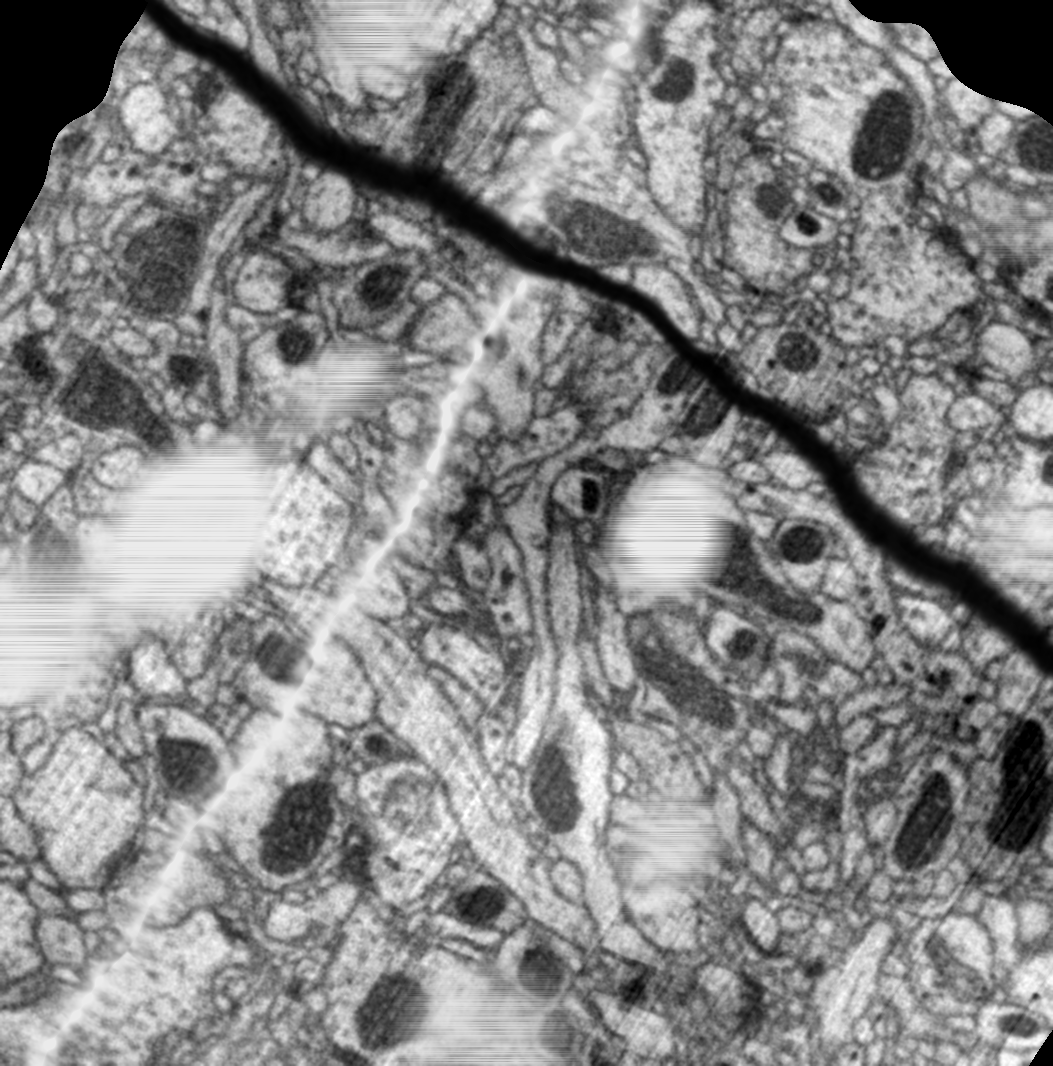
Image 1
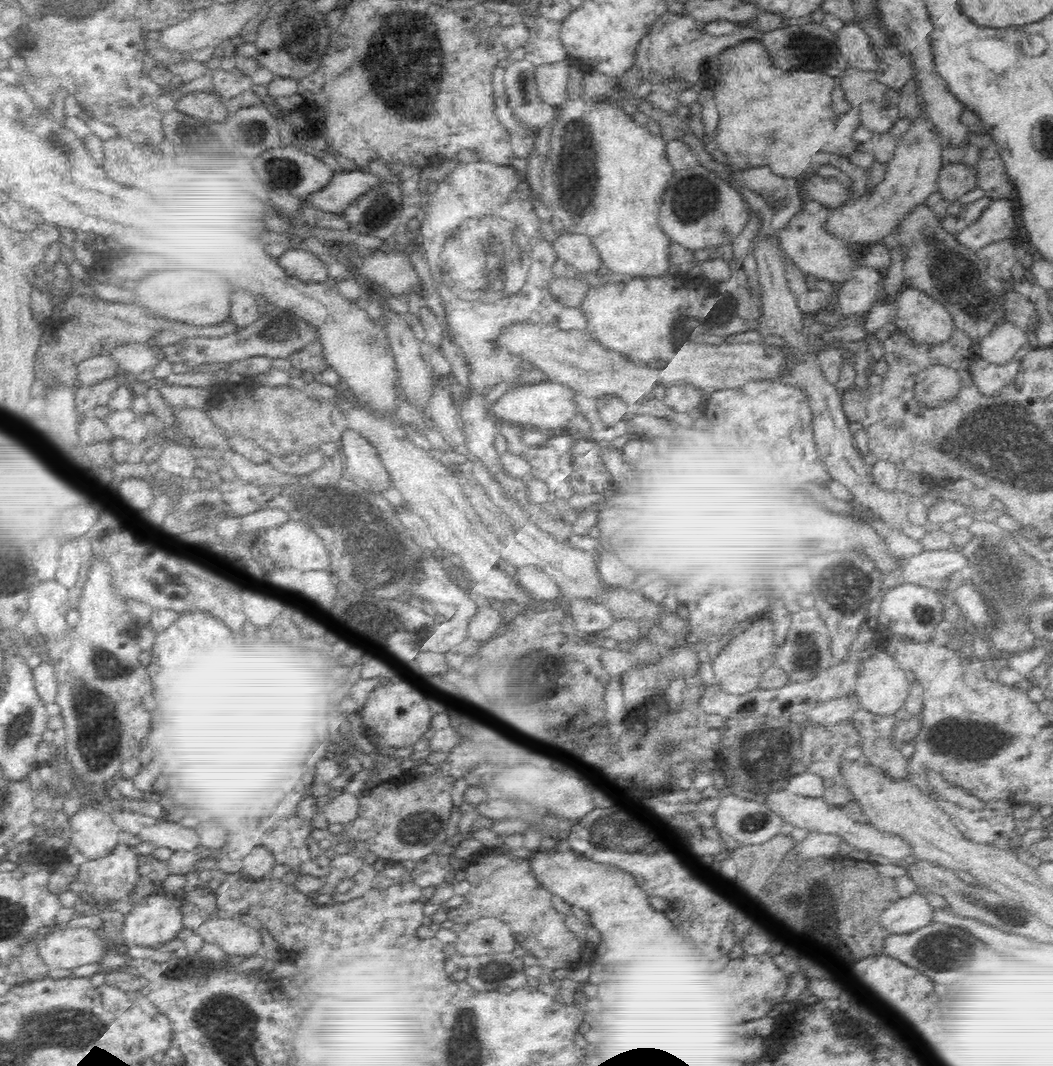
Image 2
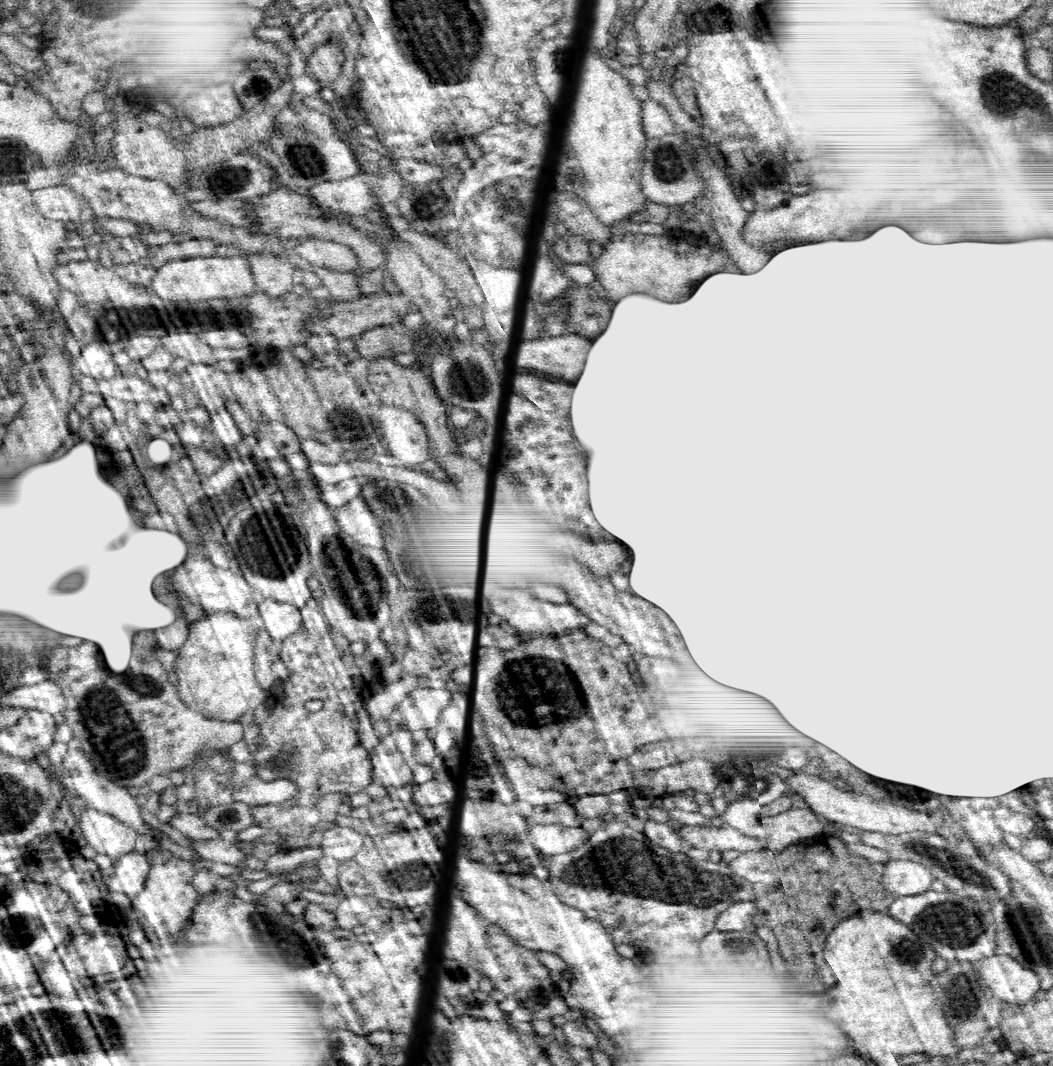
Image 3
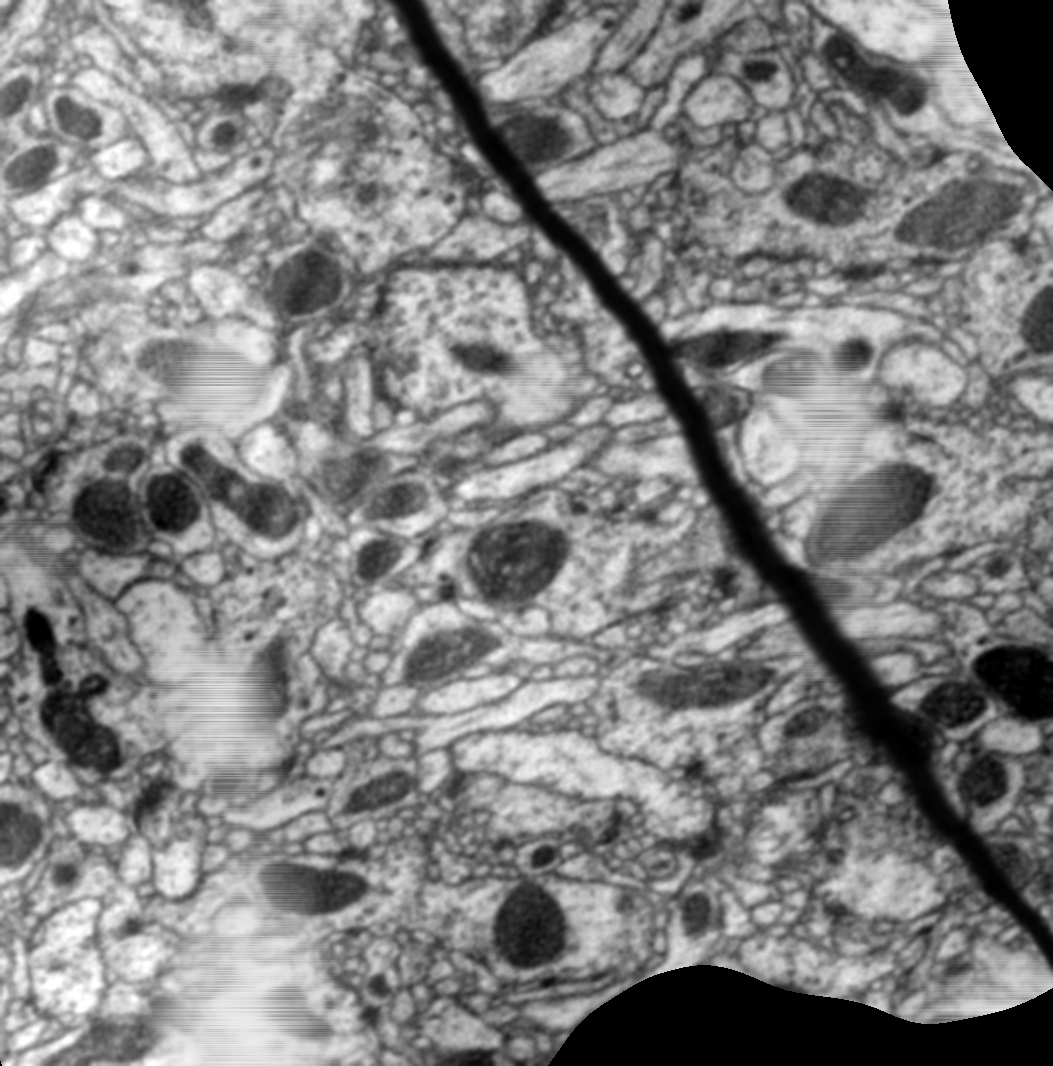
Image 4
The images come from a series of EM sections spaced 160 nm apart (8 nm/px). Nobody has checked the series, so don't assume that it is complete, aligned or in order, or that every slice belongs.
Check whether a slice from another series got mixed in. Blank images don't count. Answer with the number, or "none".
none

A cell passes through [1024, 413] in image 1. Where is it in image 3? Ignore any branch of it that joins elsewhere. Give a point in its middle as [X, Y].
[168, 900]

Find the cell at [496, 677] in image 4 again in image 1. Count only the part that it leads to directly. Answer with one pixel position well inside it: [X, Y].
[662, 292]

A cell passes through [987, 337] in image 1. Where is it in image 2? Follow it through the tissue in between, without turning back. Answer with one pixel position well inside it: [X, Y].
[238, 940]

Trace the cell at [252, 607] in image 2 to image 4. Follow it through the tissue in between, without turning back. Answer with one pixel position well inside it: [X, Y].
[208, 570]

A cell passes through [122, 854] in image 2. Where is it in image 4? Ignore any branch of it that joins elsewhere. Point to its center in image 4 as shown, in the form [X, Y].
[136, 867]

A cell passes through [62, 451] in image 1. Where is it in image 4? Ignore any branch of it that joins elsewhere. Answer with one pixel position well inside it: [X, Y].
[753, 170]

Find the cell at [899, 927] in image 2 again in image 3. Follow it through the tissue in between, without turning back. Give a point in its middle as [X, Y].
[901, 879]

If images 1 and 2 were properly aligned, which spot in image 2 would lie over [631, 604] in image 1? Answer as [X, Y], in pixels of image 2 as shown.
[399, 539]

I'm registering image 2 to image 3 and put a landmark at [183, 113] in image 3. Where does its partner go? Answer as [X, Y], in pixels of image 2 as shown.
[155, 116]

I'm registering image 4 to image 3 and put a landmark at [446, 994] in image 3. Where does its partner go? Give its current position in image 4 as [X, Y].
[532, 874]

